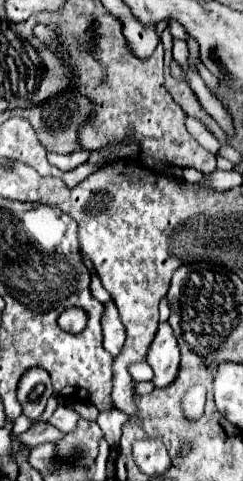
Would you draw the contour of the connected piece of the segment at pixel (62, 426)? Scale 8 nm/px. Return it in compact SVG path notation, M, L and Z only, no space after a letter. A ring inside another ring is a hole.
M58 405L58 409L56 409L56 413L50 417L50 425L54 425L56 429L60 429L62 433L68 433L68 431L72 431L74 429L74 425L78 423L78 413L74 411L74 409L68 409L68 407L64 407L64 405Z

